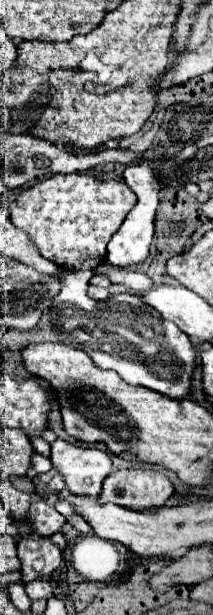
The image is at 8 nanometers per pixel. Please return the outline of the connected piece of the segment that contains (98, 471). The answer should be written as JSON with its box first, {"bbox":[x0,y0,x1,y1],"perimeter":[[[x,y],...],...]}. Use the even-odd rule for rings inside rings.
{"bbox":[52,439,112,497],"perimeter":[[[62,439],[52,443],[52,465],[60,469],[70,493],[86,497],[98,497],[102,481],[112,473],[110,455],[106,451],[76,447]]]}

